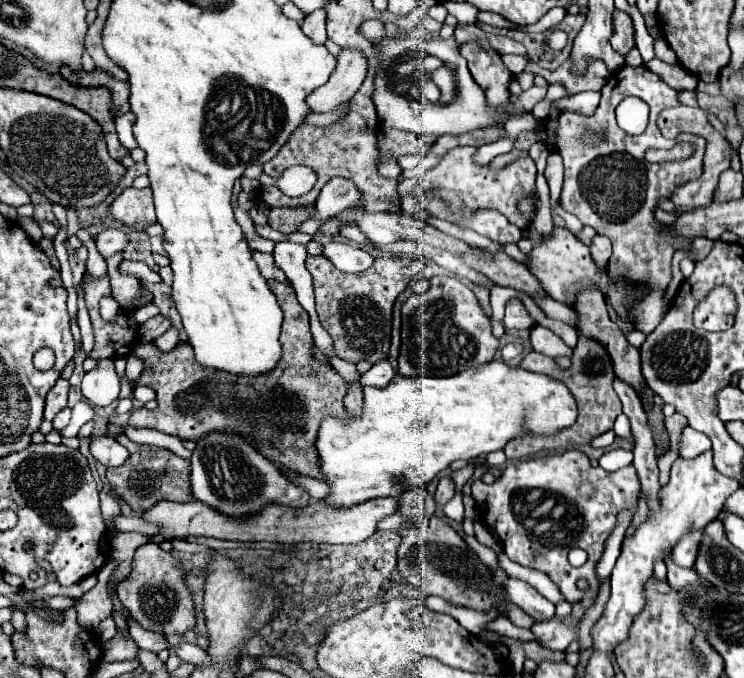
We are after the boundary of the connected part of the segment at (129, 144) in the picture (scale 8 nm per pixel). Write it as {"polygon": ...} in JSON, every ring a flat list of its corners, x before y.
{"polygon":[[126,112,122,116,116,118,116,132,118,132,118,138,120,142,126,146,126,148,136,148,136,140,132,136,132,124,134,124,134,114,132,112]]}

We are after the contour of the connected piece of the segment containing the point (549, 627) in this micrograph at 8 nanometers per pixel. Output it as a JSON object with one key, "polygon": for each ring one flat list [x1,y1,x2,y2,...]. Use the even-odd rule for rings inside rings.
{"polygon":[[572,616,568,618,554,618,548,622,536,622,530,632,534,634,536,642,548,650,566,650,566,646,578,638,578,624]]}

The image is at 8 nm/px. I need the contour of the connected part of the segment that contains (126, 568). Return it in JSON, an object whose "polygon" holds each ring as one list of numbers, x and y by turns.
{"polygon":[[118,532,112,538,110,548,112,548,112,560,116,562,116,568,110,576,110,584,114,584,114,588,130,574,134,552,146,542,150,542,150,538,146,538,144,534,136,534,136,532]]}

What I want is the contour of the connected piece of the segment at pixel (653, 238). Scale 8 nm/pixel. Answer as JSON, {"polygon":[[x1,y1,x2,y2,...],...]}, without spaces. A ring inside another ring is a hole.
{"polygon":[[622,66,612,72,608,82,602,88,602,100,594,116,580,116,576,112,562,112,559,115,557,132,557,152,562,156,564,165,564,186,560,196,560,206,574,214,582,226,592,226,598,236,606,236,612,242,614,256,610,258,610,274,628,278,632,284,648,284,650,292,646,298,632,306,634,326,646,334,656,328,666,314,662,296,672,278,670,262,676,250,690,250,690,240,670,240,676,238,672,228,654,218,654,210,662,198,670,198,676,188,684,182,702,176,702,156,706,152,706,140,694,134,682,134,676,140,668,140,660,134,656,118,668,110,680,106,680,90,670,88,658,74,638,66],[638,96,650,106,650,122,644,134,630,136,626,134,614,118,614,108,626,98],[586,129,594,129,603,137,600,144,584,144,581,137],[678,142,692,142,696,152,688,160,650,164,644,160,644,154,650,148,672,148]]}

